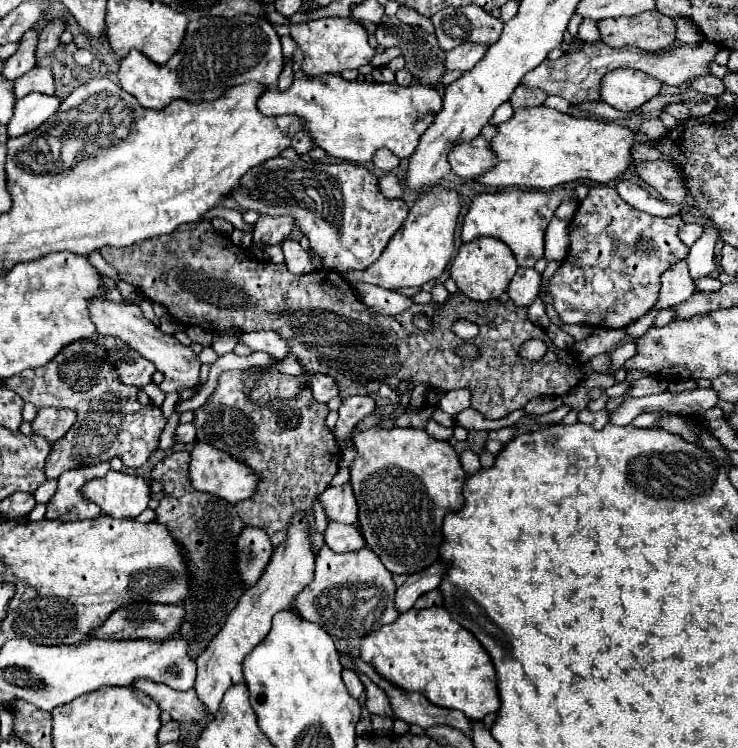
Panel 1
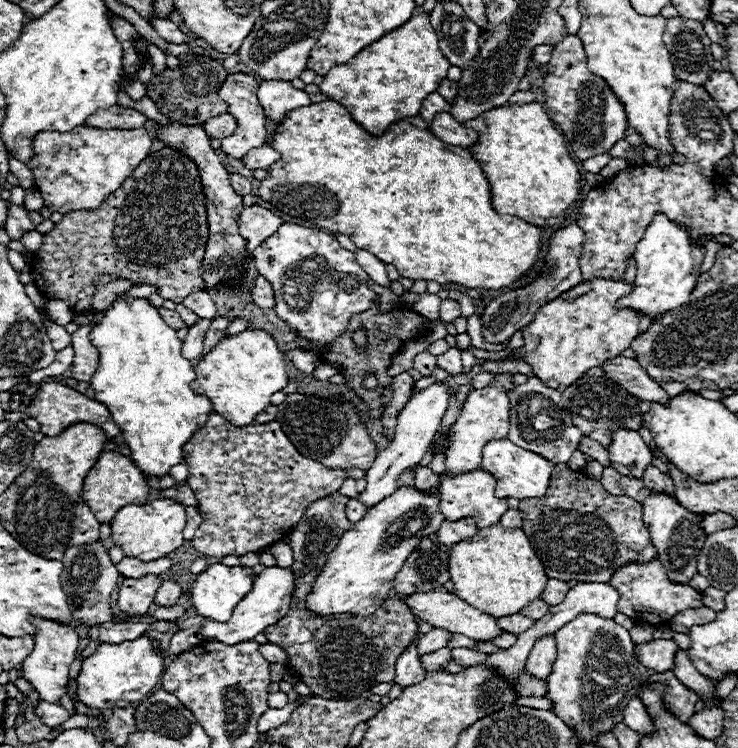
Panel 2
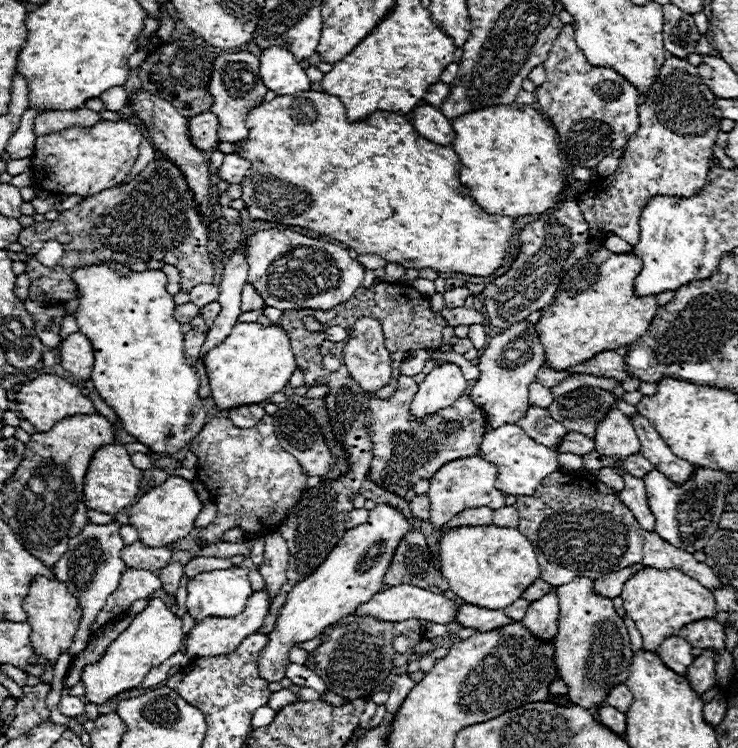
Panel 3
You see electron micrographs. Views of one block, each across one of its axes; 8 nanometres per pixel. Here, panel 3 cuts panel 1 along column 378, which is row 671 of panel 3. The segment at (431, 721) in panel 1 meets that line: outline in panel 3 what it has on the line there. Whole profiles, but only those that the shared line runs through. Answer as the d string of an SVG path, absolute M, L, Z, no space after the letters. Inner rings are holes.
M668 638L666 642L662 642L658 646L656 652L658 652L660 660L670 670L676 670L678 674L684 674L688 670L688 666L694 662L692 646L688 642L684 642L682 638Z

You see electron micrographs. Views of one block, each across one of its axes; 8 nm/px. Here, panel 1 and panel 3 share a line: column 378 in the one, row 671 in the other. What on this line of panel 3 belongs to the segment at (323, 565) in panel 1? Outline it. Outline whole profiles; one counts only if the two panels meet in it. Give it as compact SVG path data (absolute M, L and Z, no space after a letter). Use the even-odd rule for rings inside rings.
M574 578L568 584L556 588L560 600L560 618L556 634L556 666L560 680L570 686L568 698L572 704L582 708L602 706L606 702L606 692L622 684L628 678L628 668L632 660L630 638L622 618L616 614L612 600L602 598L594 592L592 578Z

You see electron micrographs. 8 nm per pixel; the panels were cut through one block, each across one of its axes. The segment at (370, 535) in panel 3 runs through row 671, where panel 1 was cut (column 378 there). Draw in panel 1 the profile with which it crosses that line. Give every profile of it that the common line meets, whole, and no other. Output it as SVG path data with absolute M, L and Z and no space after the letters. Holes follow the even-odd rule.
M430 188L420 194L416 204L412 206L402 230L398 230L390 244L384 248L384 254L366 270L350 270L342 276L350 282L368 282L386 290L400 288L420 288L422 284L440 278L446 264L454 252L454 228L460 212L460 198L456 192L446 188Z

